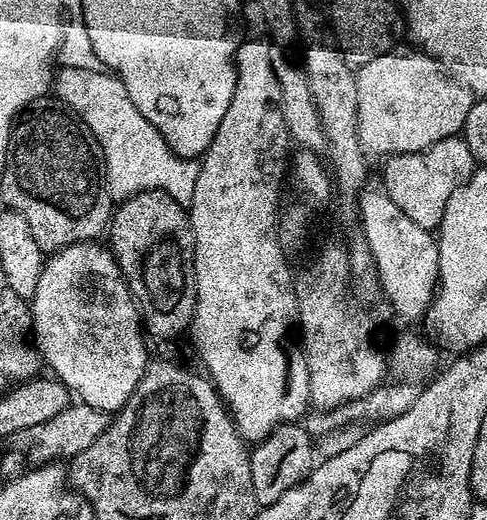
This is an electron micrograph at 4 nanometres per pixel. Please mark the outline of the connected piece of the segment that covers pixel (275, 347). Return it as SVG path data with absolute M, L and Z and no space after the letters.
M243 38L238 45L238 51L234 55L234 70L236 72L236 85L232 93L232 101L228 101L228 109L224 109L224 117L220 120L220 129L216 129L216 137L208 145L205 155L201 156L199 176L196 177L196 189L193 190L192 201L188 206L190 224L194 234L194 276L196 277L196 305L194 306L194 320L190 323L189 338L194 338L194 347L202 358L205 374L212 380L217 392L222 396L226 404L238 434L246 440L247 444L256 445L272 429L276 429L281 423L292 423L301 420L306 407L310 402L310 374L306 364L306 356L302 354L299 340L296 338L298 322L298 298L294 281L295 272L290 272L286 264L287 252L282 250L282 241L278 237L278 220L280 218L280 206L278 198L284 191L284 180L288 175L288 156L292 151L290 131L286 128L284 113L280 109L280 81L274 72L276 56L275 44L269 38L246 39Z

